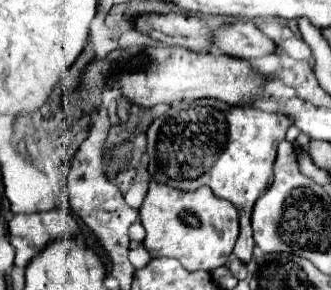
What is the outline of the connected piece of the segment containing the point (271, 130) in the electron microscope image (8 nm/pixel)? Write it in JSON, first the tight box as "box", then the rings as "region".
{"box":[147,98,291,262],"region":[[[213,98],[173,104],[171,110],[155,118],[147,130],[149,174],[155,182],[185,192],[205,184],[219,198],[229,200],[239,210],[241,224],[233,256],[241,262],[249,262],[253,254],[251,210],[255,200],[265,194],[271,184],[277,146],[285,140],[289,126],[291,118],[283,118],[279,112],[265,112],[253,106],[231,106]]]}

